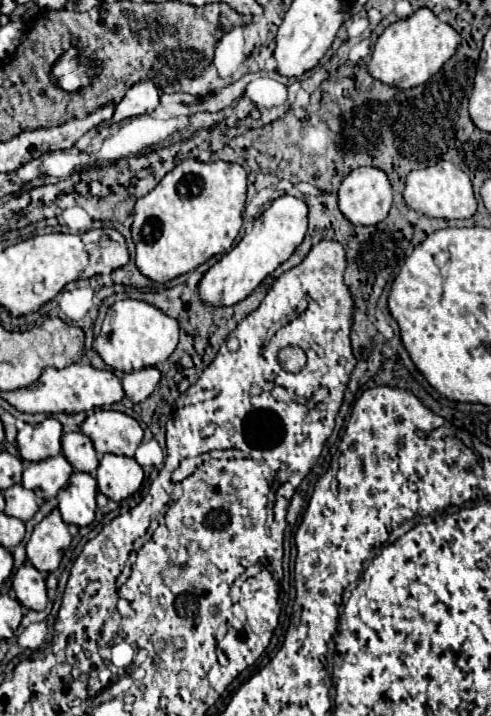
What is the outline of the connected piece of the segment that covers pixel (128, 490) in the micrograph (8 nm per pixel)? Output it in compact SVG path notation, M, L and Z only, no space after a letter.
M104 455L96 469L98 491L112 501L122 501L136 493L142 485L142 479L142 467L132 457Z

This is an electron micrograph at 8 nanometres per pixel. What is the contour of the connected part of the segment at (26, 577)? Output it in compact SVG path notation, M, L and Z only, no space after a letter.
M22 565L14 579L12 579L12 589L16 593L16 599L22 607L42 611L48 603L46 597L46 583L40 571L36 571L32 565Z

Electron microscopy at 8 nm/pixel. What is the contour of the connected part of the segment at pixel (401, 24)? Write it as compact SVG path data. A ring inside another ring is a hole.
M420 7L408 19L400 19L384 29L372 49L368 69L374 79L380 79L390 87L410 89L426 83L458 51L458 45L460 35L456 29L440 21L428 7Z

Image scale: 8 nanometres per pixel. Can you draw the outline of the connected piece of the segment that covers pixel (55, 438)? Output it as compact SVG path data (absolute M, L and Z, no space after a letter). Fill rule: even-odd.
M48 417L36 425L26 423L24 429L18 431L20 457L26 461L44 461L48 457L60 455L60 437L62 425L54 417Z

